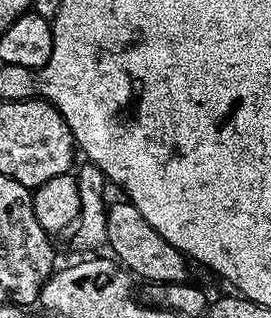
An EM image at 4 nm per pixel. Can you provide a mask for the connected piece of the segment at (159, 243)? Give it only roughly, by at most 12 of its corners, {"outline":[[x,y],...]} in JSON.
{"outline":[[113,201],[111,257],[145,283],[189,281],[190,262],[134,208]]}

